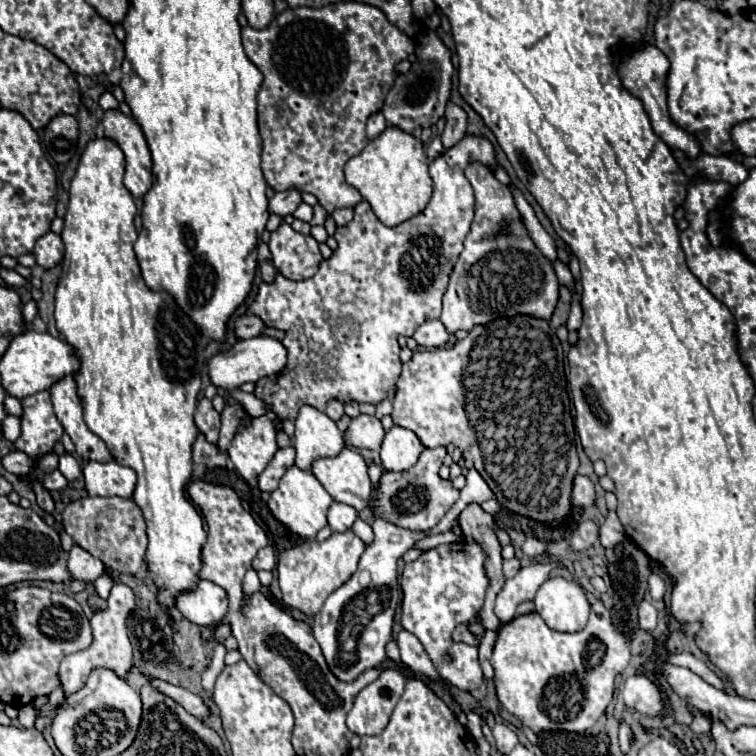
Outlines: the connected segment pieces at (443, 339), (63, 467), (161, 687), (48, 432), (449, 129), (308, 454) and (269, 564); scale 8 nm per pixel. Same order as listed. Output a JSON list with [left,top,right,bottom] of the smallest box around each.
[[412,320,448,348],[58,454,82,480],[148,678,210,720],[14,392,64,462],[442,102,468,150],[294,406,344,470],[252,546,276,572]]

